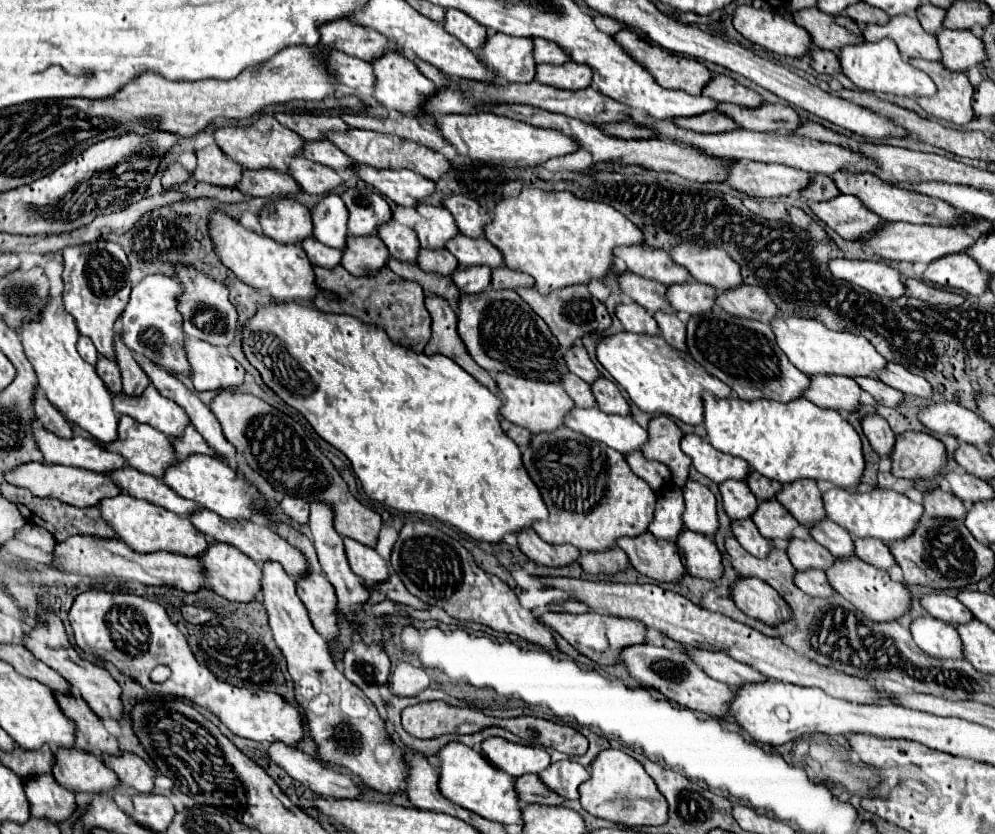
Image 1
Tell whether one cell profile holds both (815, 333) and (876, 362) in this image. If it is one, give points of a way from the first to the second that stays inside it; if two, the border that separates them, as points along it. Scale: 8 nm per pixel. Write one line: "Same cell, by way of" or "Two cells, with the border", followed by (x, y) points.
Same cell, by way of (874, 360)

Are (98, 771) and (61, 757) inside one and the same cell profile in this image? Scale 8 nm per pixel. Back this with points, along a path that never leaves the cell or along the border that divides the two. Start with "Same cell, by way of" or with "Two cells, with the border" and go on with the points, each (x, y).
Same cell, by way of (87, 772)

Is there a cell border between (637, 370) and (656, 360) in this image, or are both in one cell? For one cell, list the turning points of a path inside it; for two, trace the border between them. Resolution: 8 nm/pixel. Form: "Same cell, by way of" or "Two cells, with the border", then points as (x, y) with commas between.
Same cell, by way of (642, 364), (651, 354)

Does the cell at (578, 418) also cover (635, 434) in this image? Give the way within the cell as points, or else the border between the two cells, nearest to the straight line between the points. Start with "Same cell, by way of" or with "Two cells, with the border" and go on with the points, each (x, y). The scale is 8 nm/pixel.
Same cell, by way of (618, 431)

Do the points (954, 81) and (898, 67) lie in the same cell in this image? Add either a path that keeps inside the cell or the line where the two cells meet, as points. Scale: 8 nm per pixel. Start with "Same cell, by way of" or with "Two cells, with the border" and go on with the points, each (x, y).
Two cells, with the border (909, 59), (916, 68), (923, 70), (932, 78), (937, 86), (935, 96), (918, 99)

